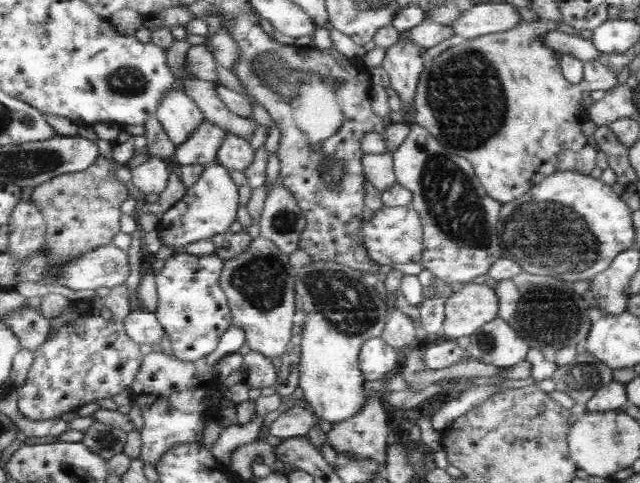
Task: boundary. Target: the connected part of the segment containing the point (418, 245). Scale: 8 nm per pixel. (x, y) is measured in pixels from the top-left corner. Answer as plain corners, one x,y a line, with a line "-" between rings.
414,206
388,207
374,212
373,218
361,225
362,243
371,258
380,265
421,263
424,250
423,217

